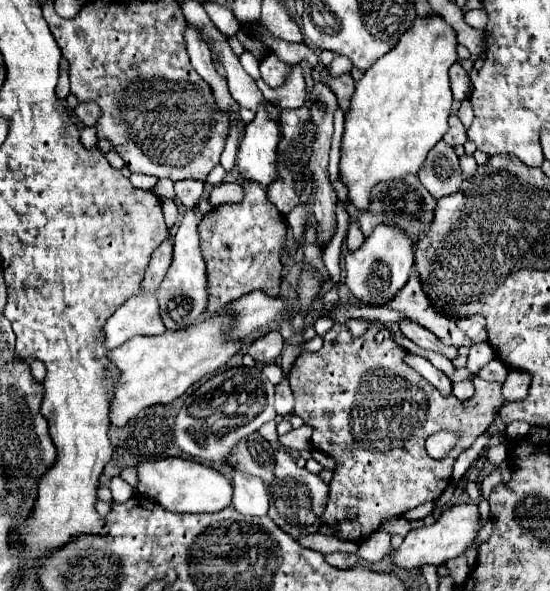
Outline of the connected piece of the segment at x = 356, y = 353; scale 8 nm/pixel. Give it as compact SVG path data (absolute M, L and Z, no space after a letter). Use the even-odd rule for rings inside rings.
M371 323L367 333L355 339L347 327L333 325L325 333L325 343L317 353L297 357L289 377L295 395L295 415L313 427L313 447L331 455L339 465L331 479L331 501L323 523L347 541L361 541L375 533L387 517L401 517L421 503L435 501L451 485L457 455L489 429L505 403L501 383L479 377L473 379L475 399L471 403L459 403L455 395L439 393L403 363L405 349L389 339L389 335L385 335L383 343L375 341L379 327ZM437 431L461 433L459 443L443 461L431 459L425 451L427 435ZM351 507L359 511L355 521L347 521L345 517Z

